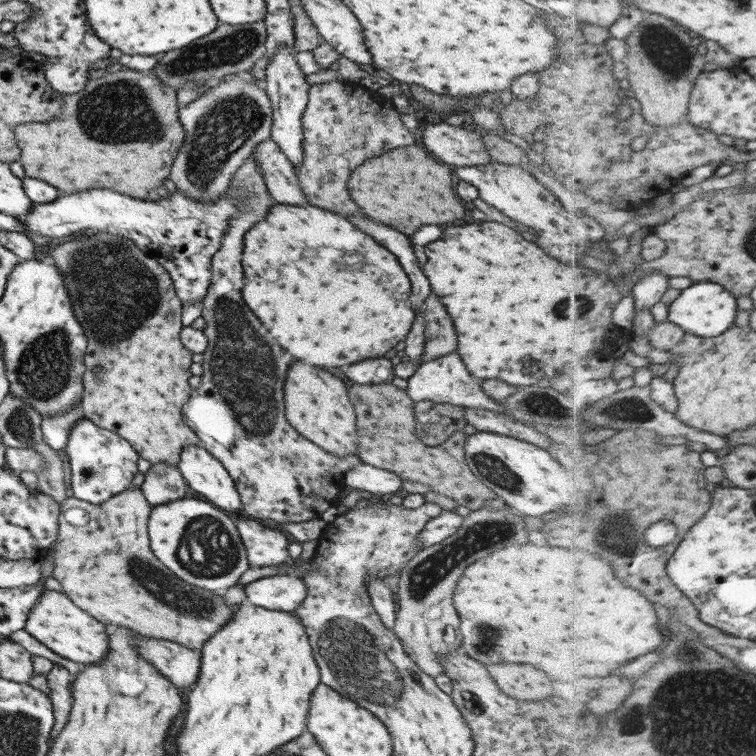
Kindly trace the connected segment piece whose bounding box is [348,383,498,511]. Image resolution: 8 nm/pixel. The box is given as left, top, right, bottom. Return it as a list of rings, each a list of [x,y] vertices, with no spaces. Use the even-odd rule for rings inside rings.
[[[393,383],[358,384],[348,389],[357,420],[357,455],[362,462],[397,474],[402,480],[412,480],[430,486],[431,490],[453,498],[460,506],[475,511],[484,507],[487,500],[497,498],[469,469],[463,451],[467,434],[452,433],[442,444],[432,447],[424,444],[416,434],[414,401],[405,389]]]

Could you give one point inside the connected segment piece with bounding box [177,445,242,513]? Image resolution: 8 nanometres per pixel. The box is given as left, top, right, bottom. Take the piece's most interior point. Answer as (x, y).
(206, 475)

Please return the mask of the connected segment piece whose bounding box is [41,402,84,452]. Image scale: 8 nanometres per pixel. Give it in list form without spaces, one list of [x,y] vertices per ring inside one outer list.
[[[79,404],[71,406],[65,412],[59,412],[56,416],[42,417],[41,432],[43,434],[43,441],[53,448],[61,452],[66,446],[68,440],[68,433],[72,430],[72,426],[82,420],[83,411]]]

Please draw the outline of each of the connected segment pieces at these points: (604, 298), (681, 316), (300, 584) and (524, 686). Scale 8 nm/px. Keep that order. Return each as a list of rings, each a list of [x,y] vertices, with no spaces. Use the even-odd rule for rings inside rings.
[[[482,222],[482,224],[468,224],[468,226],[448,228],[448,230],[444,230],[444,234],[442,234],[440,240],[426,244],[424,246],[424,252],[428,256],[428,260],[424,264],[424,274],[428,276],[428,280],[432,284],[432,290],[442,298],[442,304],[446,306],[448,314],[452,316],[454,326],[456,326],[456,332],[458,332],[458,354],[462,356],[462,360],[464,360],[469,373],[477,380],[498,379],[516,387],[530,386],[546,381],[557,387],[565,381],[574,380],[579,374],[593,369],[599,362],[606,362],[612,359],[615,349],[619,345],[619,339],[624,338],[626,342],[630,343],[633,338],[634,333],[631,330],[619,329],[618,324],[614,324],[614,310],[616,310],[616,305],[620,302],[620,299],[626,296],[626,293],[618,290],[616,282],[610,278],[606,271],[598,271],[592,262],[586,264],[586,266],[568,266],[568,264],[562,264],[562,262],[546,256],[536,244],[524,240],[518,232],[514,232],[512,228],[508,228],[504,224],[498,224],[498,222]]]
[[[700,281],[694,282],[670,307],[669,320],[684,328],[687,333],[714,339],[736,326],[738,310],[738,297],[726,289],[725,285],[714,281]]]
[[[274,575],[249,582],[244,587],[246,598],[268,610],[290,612],[306,598],[303,578],[292,575]]]
[[[488,664],[494,682],[504,694],[516,700],[542,700],[552,696],[552,680],[528,664]]]

